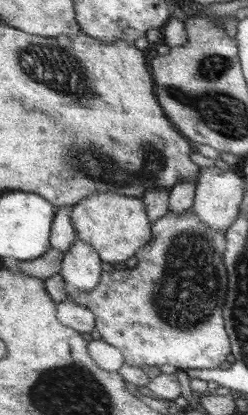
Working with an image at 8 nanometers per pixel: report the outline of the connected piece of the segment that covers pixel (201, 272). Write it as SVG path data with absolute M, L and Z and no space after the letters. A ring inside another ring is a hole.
M191 208L163 215L152 222L151 229L152 239L136 255L138 265L133 270L104 272L93 292L77 292L73 286L68 286L69 300L89 308L97 316L100 338L118 348L131 366L170 364L183 371L188 368L217 368L225 362L230 343L221 318L225 284L228 284L227 268L223 262L227 241L221 232L203 224ZM163 264L171 266L171 282L163 282Z

